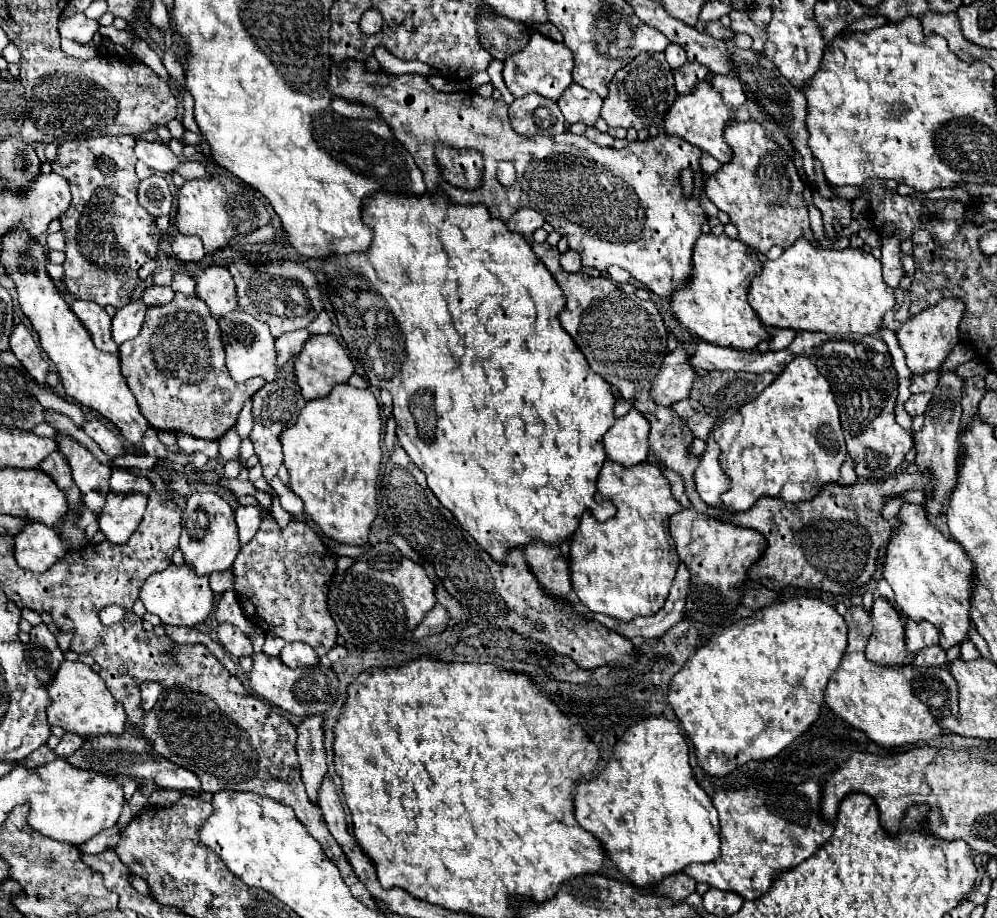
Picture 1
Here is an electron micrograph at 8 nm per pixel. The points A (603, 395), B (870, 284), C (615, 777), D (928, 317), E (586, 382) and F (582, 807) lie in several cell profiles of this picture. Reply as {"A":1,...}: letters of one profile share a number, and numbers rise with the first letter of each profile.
{"A":1,"B":2,"C":3,"D":4,"E":1,"F":3}

